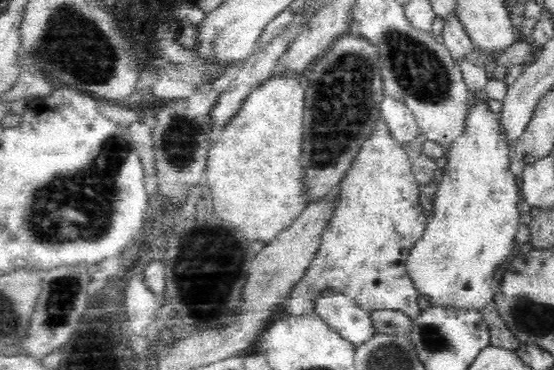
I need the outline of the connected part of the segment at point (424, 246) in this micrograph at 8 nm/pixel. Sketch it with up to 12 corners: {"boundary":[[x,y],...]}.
{"boundary":[[469,106],[406,262],[431,307],[479,310],[517,255],[513,148]]}

